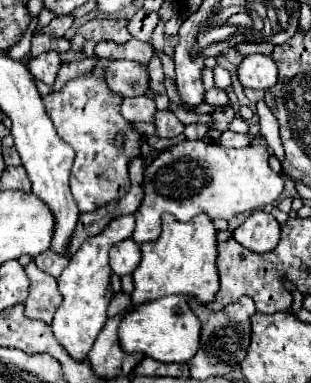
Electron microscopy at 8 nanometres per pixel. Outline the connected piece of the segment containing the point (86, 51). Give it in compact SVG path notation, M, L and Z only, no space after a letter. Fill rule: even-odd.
M90 20L82 24L76 30L76 36L72 38L72 48L68 52L62 52L60 58L62 62L72 62L72 60L84 60L94 56L94 46L102 40L114 40L118 44L128 42L128 28L126 20Z

